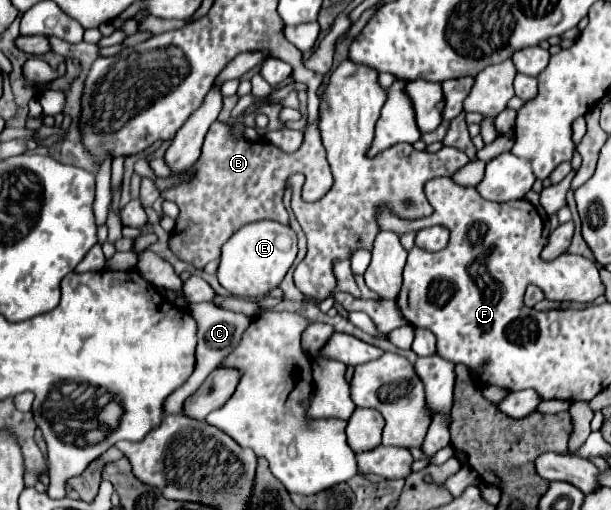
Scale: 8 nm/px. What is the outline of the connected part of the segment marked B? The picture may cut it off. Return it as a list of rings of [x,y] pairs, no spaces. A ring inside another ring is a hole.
[[[214,121],[206,133],[202,155],[192,171],[194,177],[188,183],[164,191],[162,197],[180,207],[176,229],[170,235],[168,245],[182,261],[192,263],[198,269],[204,269],[206,263],[220,259],[222,245],[248,223],[270,219],[288,225],[282,197],[286,179],[292,173],[304,173],[302,195],[305,201],[322,199],[332,187],[332,175],[318,139],[316,123],[308,127],[304,143],[296,153],[282,153],[270,143],[250,143],[246,139],[234,141],[230,137],[230,125]]]

